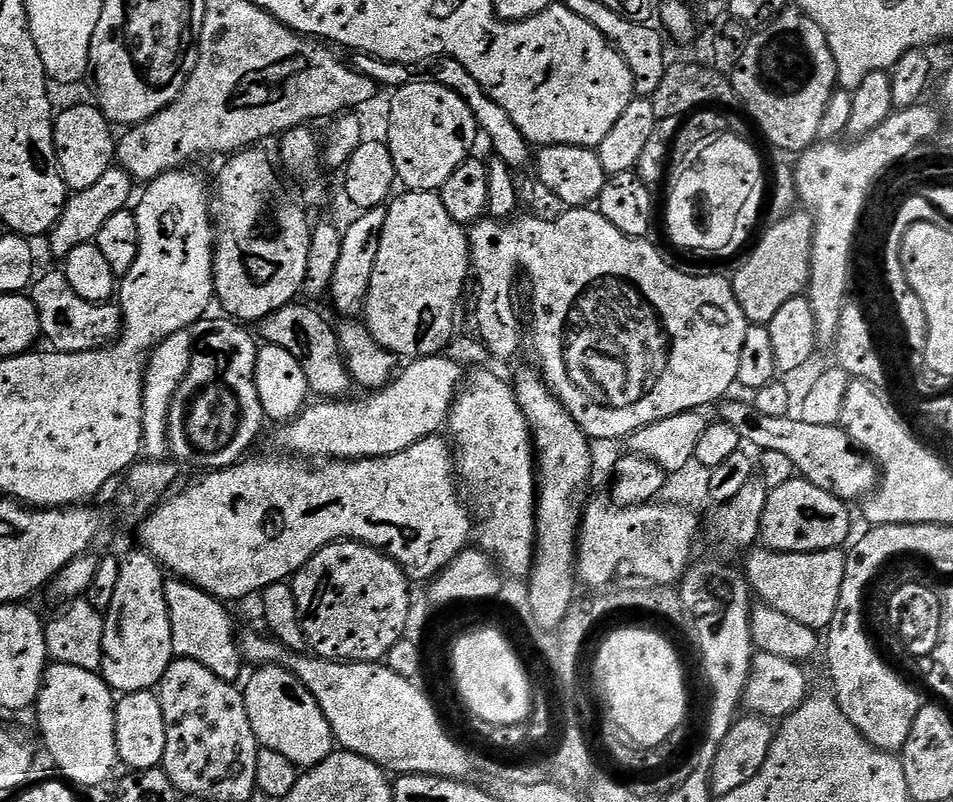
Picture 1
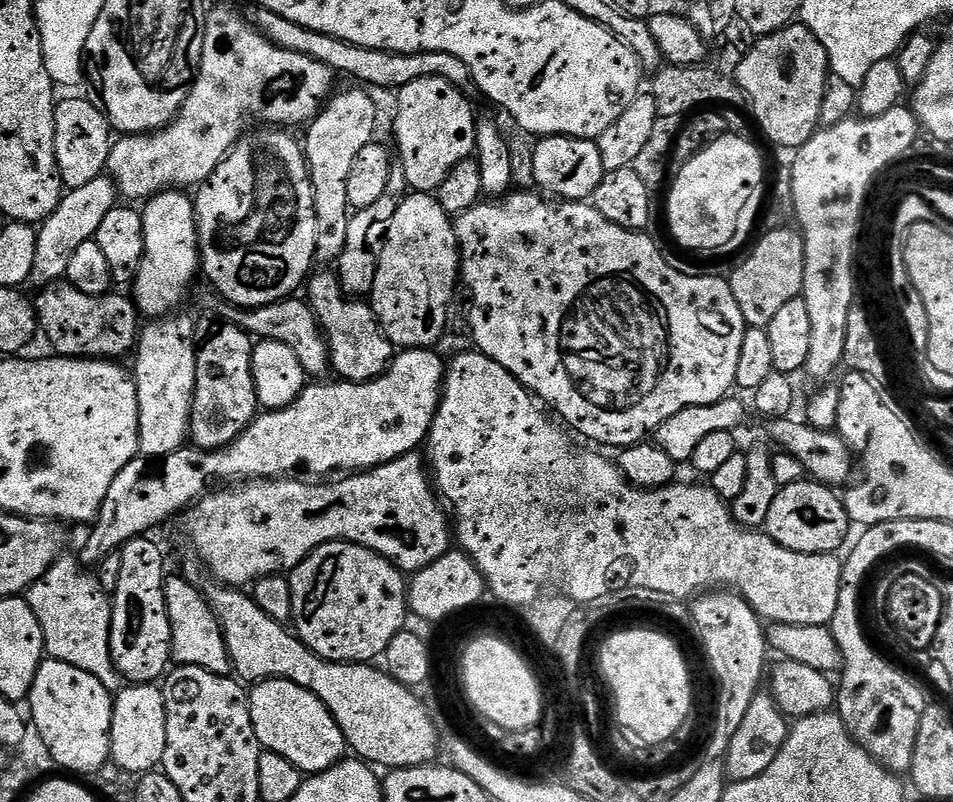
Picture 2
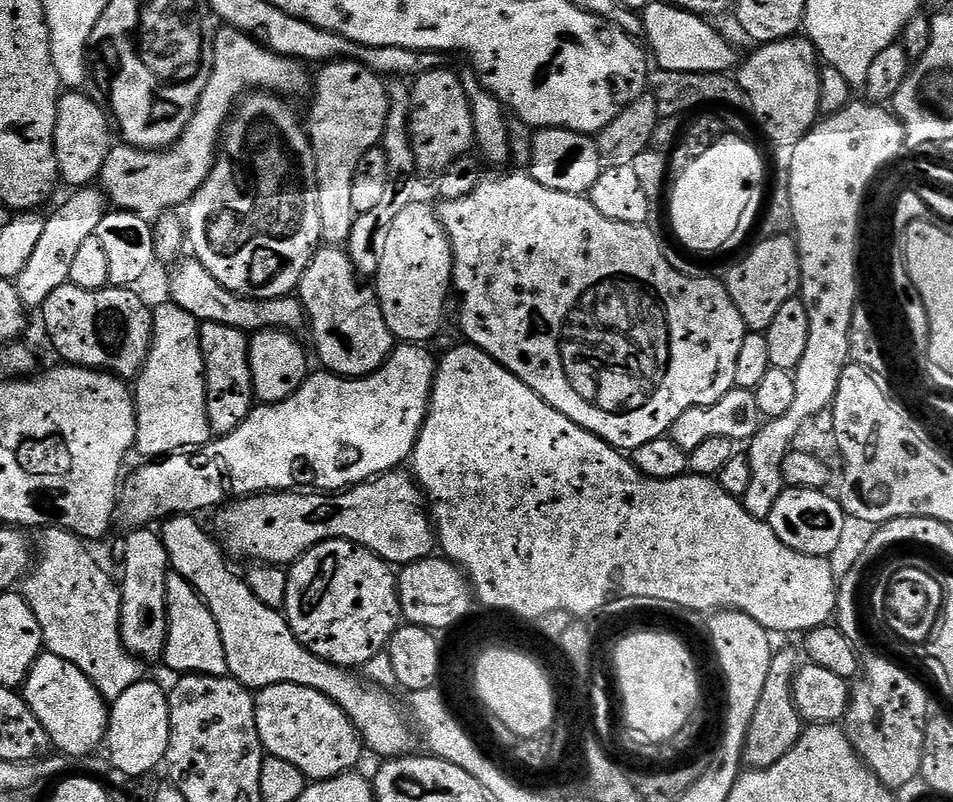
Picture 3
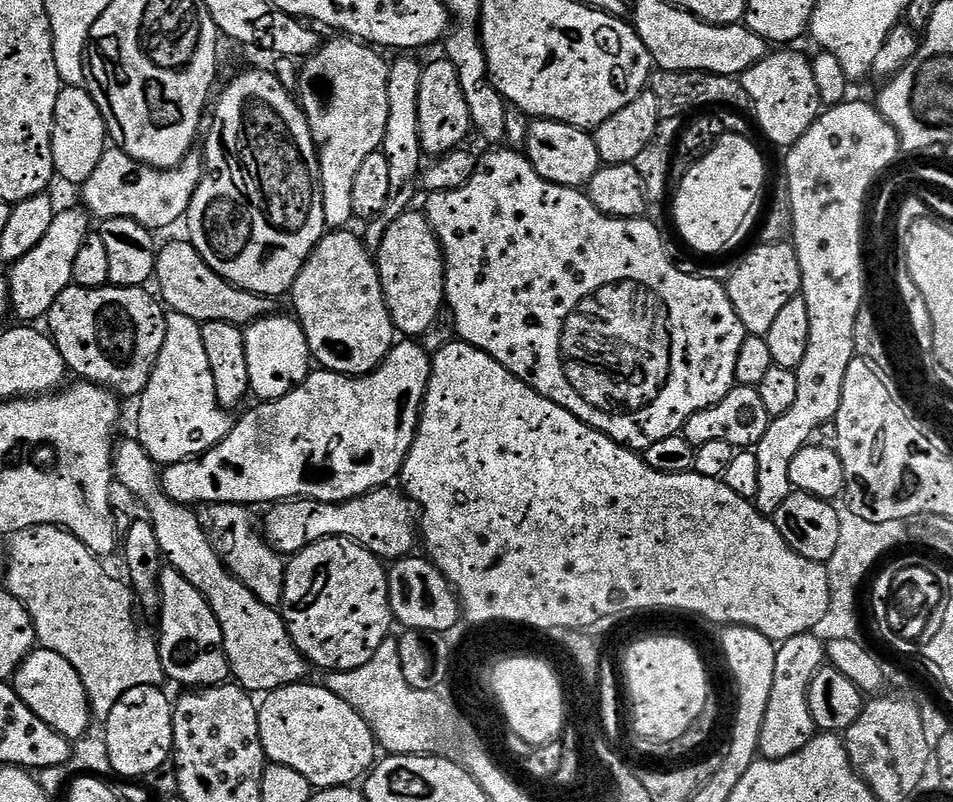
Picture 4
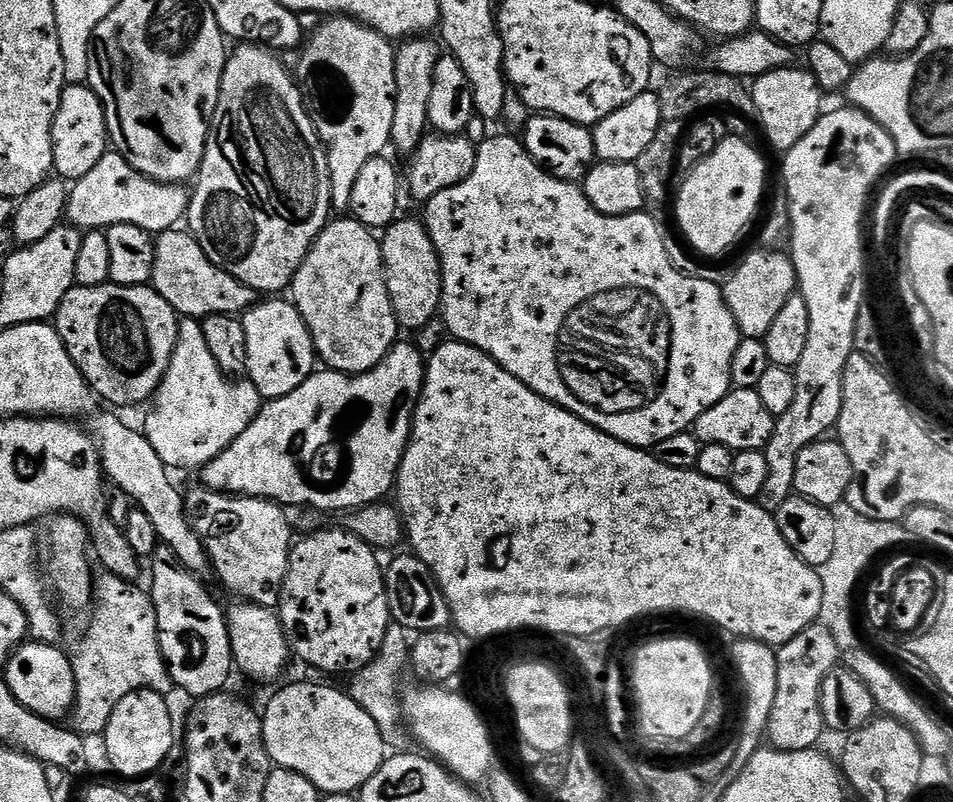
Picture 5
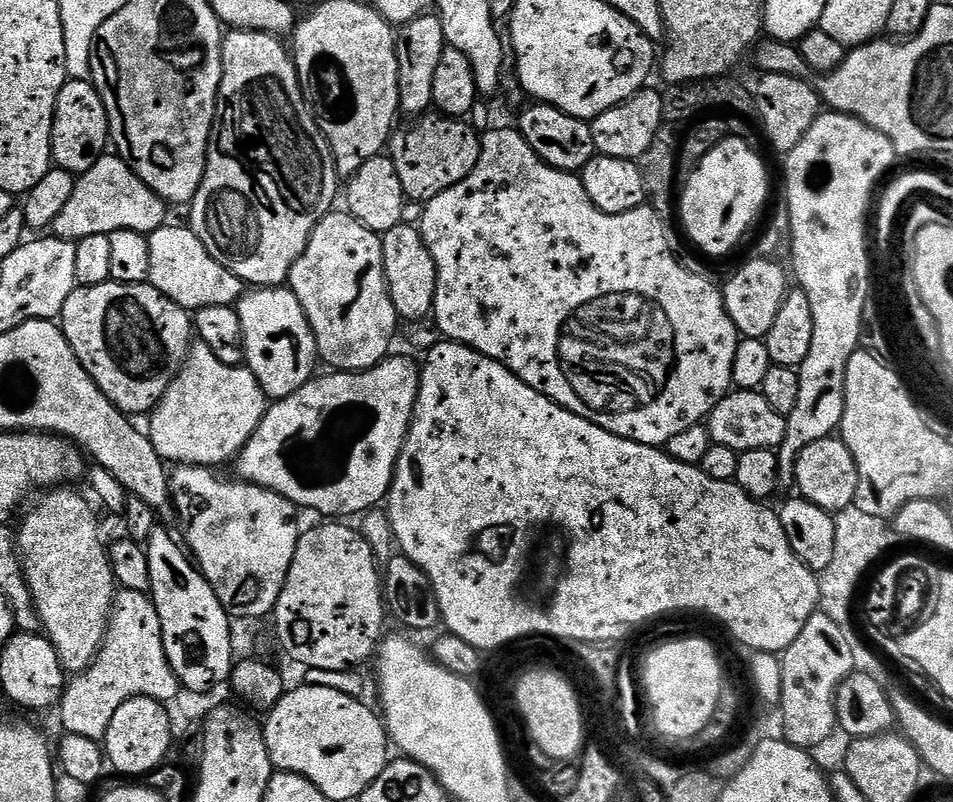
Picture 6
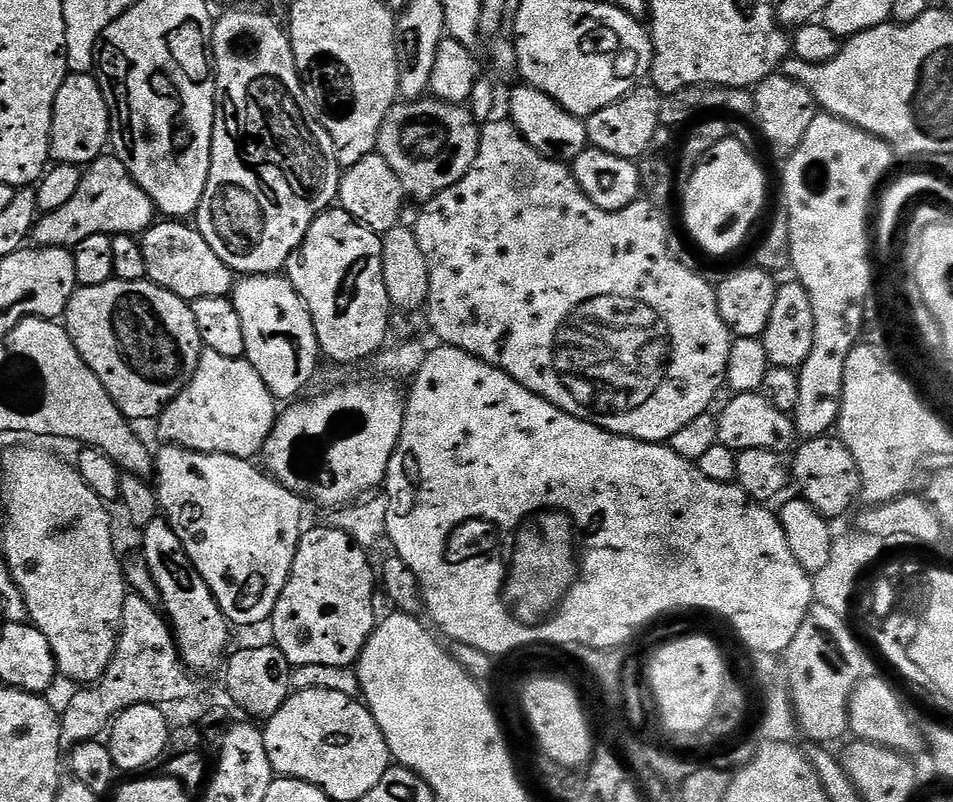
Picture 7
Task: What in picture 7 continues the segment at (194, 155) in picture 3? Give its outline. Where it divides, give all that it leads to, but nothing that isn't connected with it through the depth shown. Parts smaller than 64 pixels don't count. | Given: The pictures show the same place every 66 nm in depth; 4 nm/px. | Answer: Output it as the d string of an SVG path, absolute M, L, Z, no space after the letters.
M105 154L83 169L78 190L74 190L74 198L70 198L66 206L58 206L58 210L43 213L37 219L36 226L32 229L31 239L42 248L71 250L78 242L82 242L82 238L90 238L90 234L106 234L110 237L142 234L147 228L152 227L154 223L152 215L157 215L157 212L156 205L134 183L132 175L126 170L126 166L122 166L119 158L115 154Z

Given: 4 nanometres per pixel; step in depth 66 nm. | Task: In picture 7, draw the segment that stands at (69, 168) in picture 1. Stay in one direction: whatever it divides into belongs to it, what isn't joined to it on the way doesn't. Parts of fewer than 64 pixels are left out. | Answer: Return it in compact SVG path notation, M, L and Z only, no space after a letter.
M86 72L69 74L62 82L62 90L58 90L54 98L51 159L57 164L92 164L105 155L111 134L106 98L102 98L100 83L96 81L95 75Z

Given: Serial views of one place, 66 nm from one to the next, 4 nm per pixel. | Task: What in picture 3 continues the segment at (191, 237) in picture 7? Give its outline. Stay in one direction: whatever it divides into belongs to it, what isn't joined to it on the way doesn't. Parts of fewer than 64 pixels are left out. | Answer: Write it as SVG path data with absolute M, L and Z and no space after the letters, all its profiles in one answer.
M195 258L181 259L173 268L176 269L168 280L167 295L171 302L192 314L199 322L234 326L249 334L273 330L296 334L299 333L300 327L302 329L305 327L304 307L295 295L278 298L239 296L226 290L226 286L222 286L222 282L218 282L218 278L214 278L214 274L210 274L210 270L206 270L206 266L202 266L202 262Z

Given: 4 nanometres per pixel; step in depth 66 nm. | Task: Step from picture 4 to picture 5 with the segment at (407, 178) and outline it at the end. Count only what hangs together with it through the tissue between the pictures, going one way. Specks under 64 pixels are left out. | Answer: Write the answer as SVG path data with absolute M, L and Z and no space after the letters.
M408 38L396 48L394 62L394 126L392 127L393 149L411 154L415 152L429 131L430 89L434 86L434 66L438 59L437 41L432 38Z

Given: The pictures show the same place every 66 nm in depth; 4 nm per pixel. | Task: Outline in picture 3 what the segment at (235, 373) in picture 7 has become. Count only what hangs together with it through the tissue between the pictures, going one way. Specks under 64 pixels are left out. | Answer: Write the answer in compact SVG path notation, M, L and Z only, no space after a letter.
M166 300L164 304L155 305L152 314L152 344L150 354L147 356L147 361L143 366L143 370L137 377L134 384L134 399L136 402L136 446L135 451L144 455L145 459L163 458L167 455L172 455L173 452L190 450L197 447L203 447L209 443L212 436L211 424L208 418L208 411L206 410L206 396L205 396L205 364L204 352L201 350L200 340L200 322L194 318L192 314L182 310L170 300Z

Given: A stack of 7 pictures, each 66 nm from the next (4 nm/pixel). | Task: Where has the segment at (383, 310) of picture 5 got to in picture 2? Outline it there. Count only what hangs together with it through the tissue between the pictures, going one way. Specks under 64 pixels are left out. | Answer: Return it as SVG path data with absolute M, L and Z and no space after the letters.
M317 271L307 281L306 299L320 322L325 340L328 341L331 371L337 372L340 375L337 377L344 382L363 382L383 376L394 359L394 345L380 329L380 322L372 312L371 303L349 296L335 271L320 271L324 272Z

